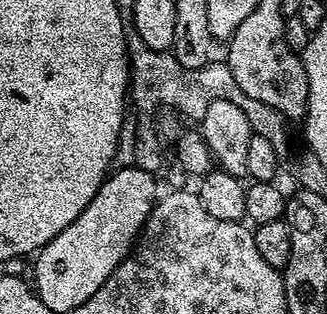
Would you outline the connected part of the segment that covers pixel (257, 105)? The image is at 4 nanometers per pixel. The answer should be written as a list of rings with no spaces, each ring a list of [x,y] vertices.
[[[133,29],[126,31],[125,44],[129,52],[129,100],[137,112],[137,132],[135,134],[135,144],[133,146],[132,163],[139,167],[141,171],[158,173],[163,162],[159,140],[154,124],[147,120],[147,115],[158,108],[159,103],[175,108],[185,117],[199,122],[203,118],[207,107],[214,100],[228,100],[231,104],[236,104],[247,115],[248,123],[254,134],[265,140],[269,140],[275,150],[277,158],[288,159],[289,140],[287,138],[287,119],[283,115],[271,108],[270,105],[263,104],[247,96],[235,81],[235,76],[231,73],[231,68],[226,61],[216,62],[211,60],[207,65],[194,72],[178,67],[177,60],[172,51],[149,49],[143,44],[139,34]]]

